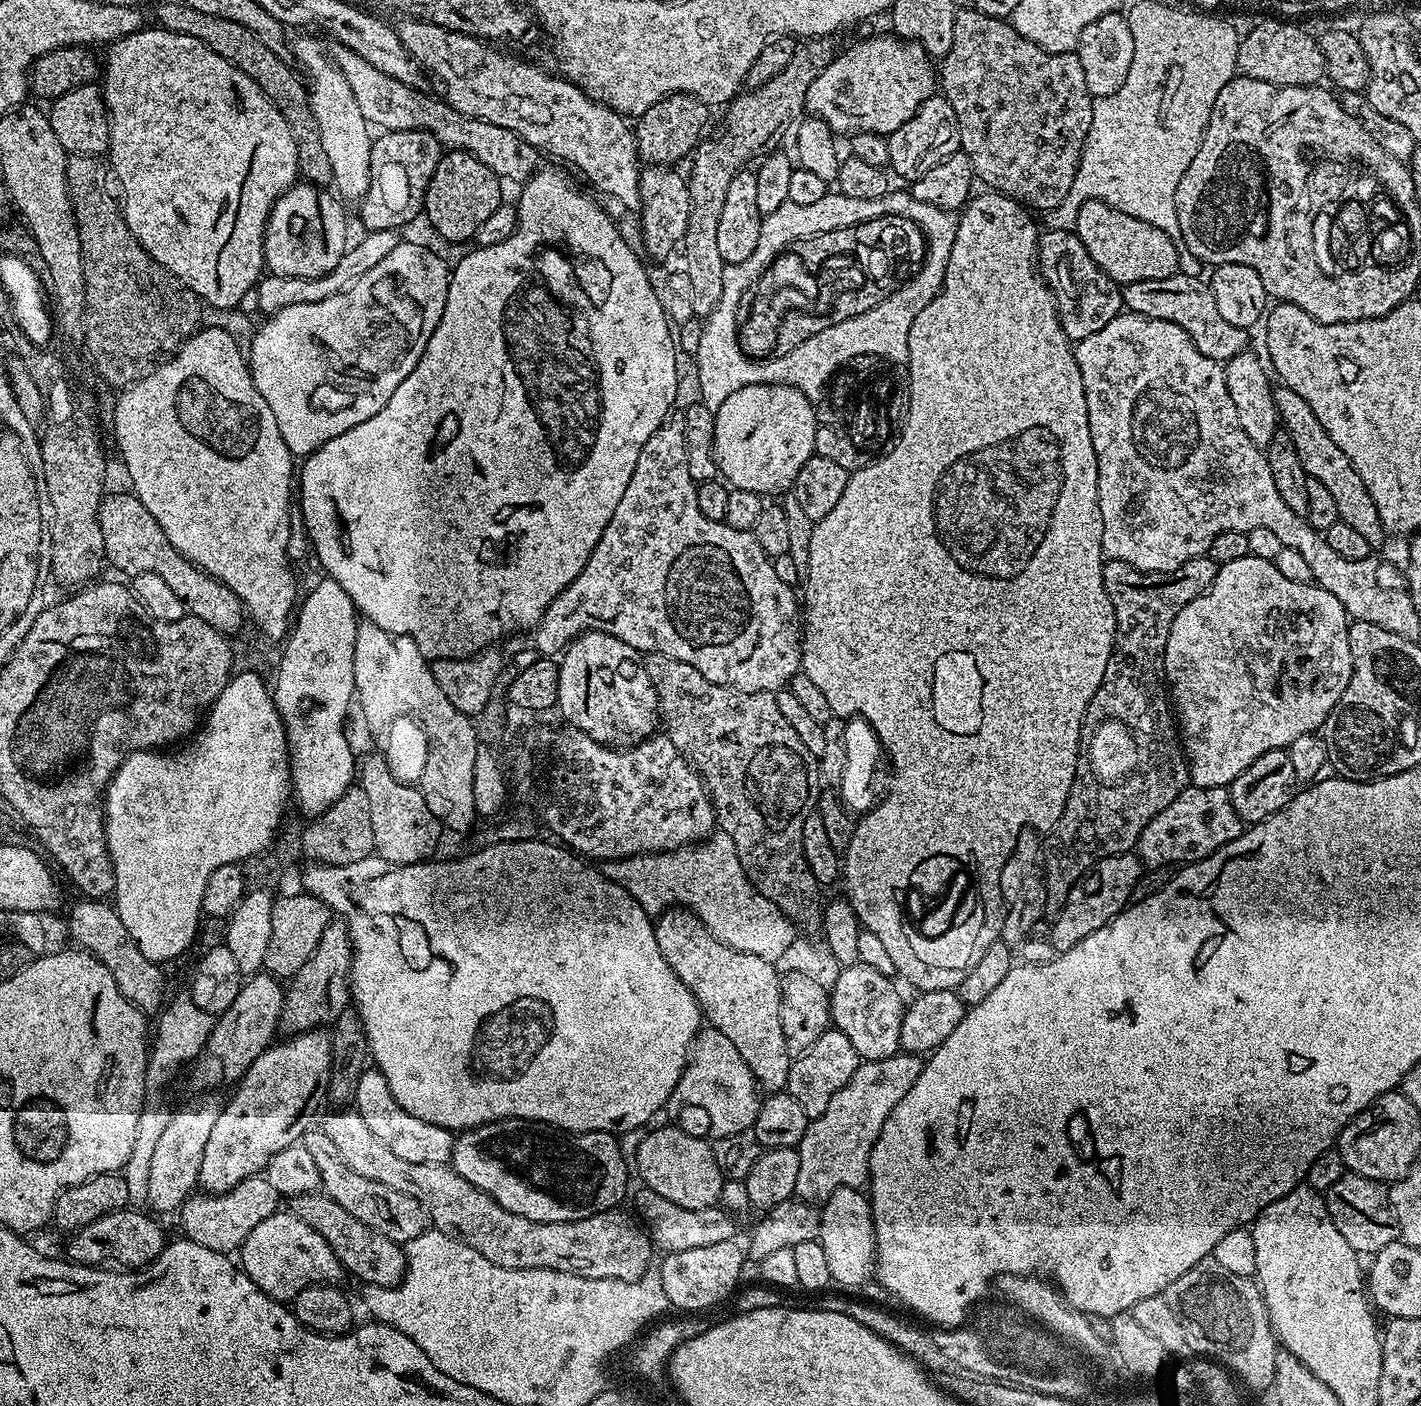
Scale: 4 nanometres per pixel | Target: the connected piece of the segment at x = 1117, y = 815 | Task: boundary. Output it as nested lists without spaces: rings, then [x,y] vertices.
[[[1207,554],[1188,560],[1174,572],[1139,572],[1137,568],[1131,568],[1129,564],[1121,560],[1108,560],[1104,565],[1106,594],[1114,606],[1114,614],[1116,615],[1116,645],[1112,648],[1110,662],[1106,666],[1106,674],[1102,674],[1102,686],[1098,686],[1090,706],[1084,712],[1084,726],[1080,730],[1080,755],[1076,761],[1076,781],[1072,783],[1072,789],[1066,798],[1062,818],[1058,818],[1056,827],[1047,833],[1046,843],[1042,848],[1042,867],[1044,869],[1044,885],[1046,886],[1045,917],[1055,918],[1060,913],[1072,886],[1078,883],[1084,877],[1084,873],[1089,872],[1102,858],[1131,853],[1140,843],[1141,830],[1158,813],[1166,810],[1166,806],[1170,806],[1170,802],[1174,802],[1178,798],[1178,794],[1182,794],[1184,788],[1189,787],[1188,762],[1184,755],[1182,741],[1178,735],[1177,725],[1174,723],[1174,712],[1170,707],[1170,692],[1164,679],[1164,651],[1166,650],[1166,638],[1170,638],[1170,626],[1174,626],[1176,612],[1182,610],[1182,606],[1194,602],[1194,598],[1198,598],[1211,586],[1216,577],[1217,567],[1218,565]]]

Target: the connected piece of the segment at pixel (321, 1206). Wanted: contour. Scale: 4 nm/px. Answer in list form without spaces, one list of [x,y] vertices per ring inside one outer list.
[[[317,1191],[293,1196],[290,1204],[292,1204],[290,1205],[292,1215],[298,1217],[302,1222],[306,1222],[306,1226],[314,1226],[314,1230],[318,1230],[318,1234],[322,1234],[322,1238],[326,1238],[330,1250],[334,1250],[334,1254],[340,1260],[341,1269],[345,1273],[353,1272],[361,1280],[361,1285],[373,1284],[383,1288],[393,1288],[400,1283],[406,1267],[406,1252],[395,1240],[378,1234],[378,1230],[374,1230],[370,1226],[362,1226],[362,1222],[358,1222],[352,1215],[346,1214],[346,1210],[342,1210],[342,1206],[338,1206],[338,1202],[334,1202],[330,1197],[319,1194]]]

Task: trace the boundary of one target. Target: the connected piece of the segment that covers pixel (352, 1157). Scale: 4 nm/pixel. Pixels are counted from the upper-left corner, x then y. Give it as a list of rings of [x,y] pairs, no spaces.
[[[334,1110],[325,1118],[322,1130],[330,1142],[334,1142],[334,1150],[342,1158],[342,1162],[354,1174],[362,1174],[362,1178],[370,1178],[370,1182],[382,1182],[382,1186],[390,1186],[390,1190],[398,1190],[402,1194],[410,1194],[419,1202],[423,1215],[430,1221],[437,1232],[447,1232],[469,1244],[482,1258],[507,1268],[541,1268],[565,1272],[571,1276],[581,1276],[591,1280],[637,1280],[649,1270],[654,1245],[648,1239],[648,1233],[631,1215],[613,1210],[599,1212],[590,1218],[582,1218],[574,1222],[550,1222],[536,1224],[530,1218],[522,1218],[522,1214],[510,1214],[494,1198],[490,1198],[478,1186],[466,1182],[448,1164],[419,1164],[418,1162],[402,1162],[389,1150],[380,1139],[370,1134],[366,1122],[355,1110]]]

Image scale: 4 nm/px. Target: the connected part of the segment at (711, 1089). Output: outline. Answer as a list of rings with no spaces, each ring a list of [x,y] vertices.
[[[714,1027],[701,1031],[692,1045],[688,1064],[684,1068],[678,1086],[670,1094],[666,1105],[669,1121],[678,1122],[689,1136],[721,1140],[723,1136],[738,1136],[753,1127],[759,1114],[762,1092],[758,1082],[746,1066],[742,1054],[738,1054],[734,1042]]]

